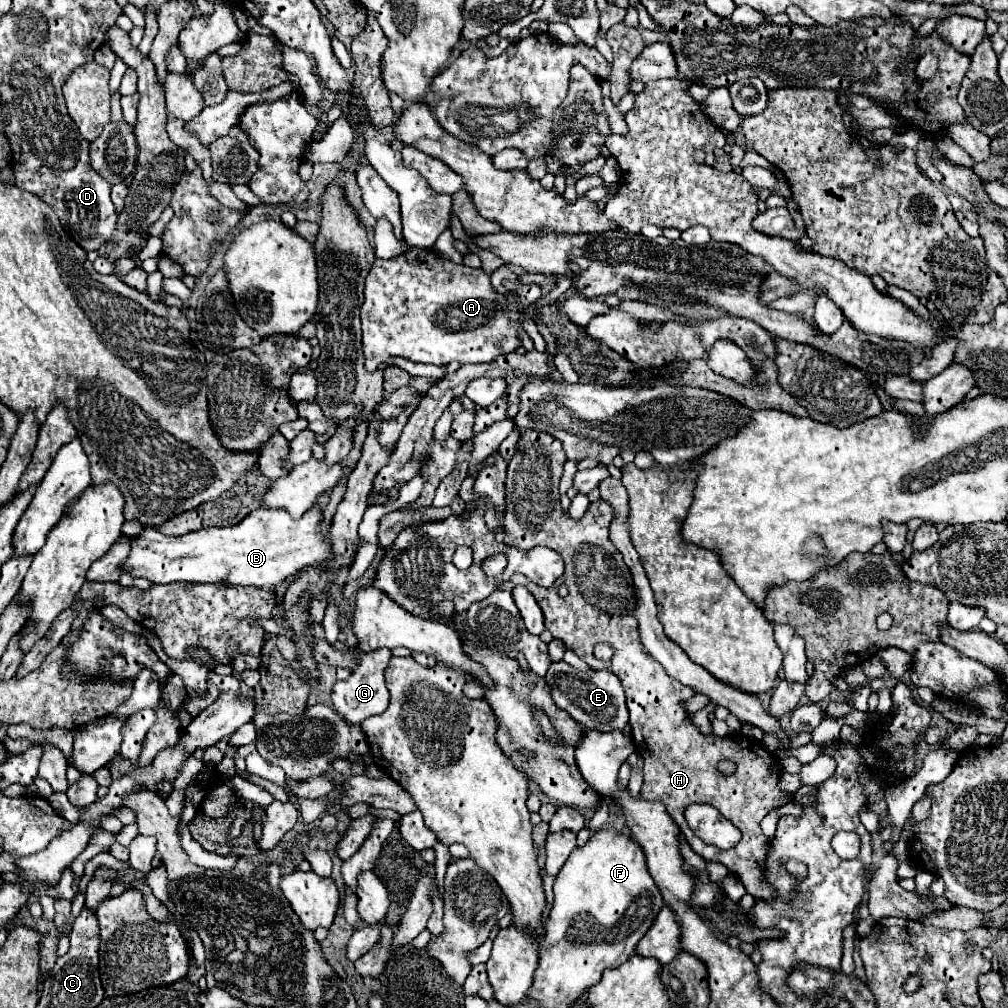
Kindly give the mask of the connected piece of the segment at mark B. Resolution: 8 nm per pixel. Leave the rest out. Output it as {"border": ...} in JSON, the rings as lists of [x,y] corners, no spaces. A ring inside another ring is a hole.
{"border":[[[319,505],[311,507],[303,517],[291,519],[283,509],[255,509],[241,523],[231,527],[205,527],[185,533],[181,537],[163,535],[157,529],[143,529],[131,541],[131,553],[125,561],[125,569],[133,577],[145,577],[151,583],[229,583],[229,585],[253,585],[253,587],[277,587],[281,581],[295,575],[297,569],[307,565],[321,565],[331,559],[331,535],[323,533],[323,511]]]}

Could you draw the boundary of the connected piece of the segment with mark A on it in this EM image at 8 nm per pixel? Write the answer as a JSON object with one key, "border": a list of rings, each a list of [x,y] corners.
{"border":[[[407,249],[395,259],[375,259],[367,279],[365,279],[365,303],[361,307],[361,323],[363,323],[363,353],[365,353],[365,369],[375,371],[379,363],[387,361],[393,355],[419,361],[419,363],[431,363],[431,365],[445,365],[451,361],[459,363],[491,363],[499,355],[511,353],[521,347],[519,333],[523,333],[523,321],[529,319],[537,325],[545,325],[551,335],[557,339],[559,345],[567,343],[583,343],[583,339],[591,339],[583,327],[571,323],[559,311],[559,303],[547,303],[537,305],[531,303],[527,307],[521,307],[519,297],[511,291],[505,295],[499,293],[491,285],[491,275],[485,273],[481,267],[471,269],[465,265],[457,265],[453,261],[437,257],[437,253],[419,251],[419,249]]]}

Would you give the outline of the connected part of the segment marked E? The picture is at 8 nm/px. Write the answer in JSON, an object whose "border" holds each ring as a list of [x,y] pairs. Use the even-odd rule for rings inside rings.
{"border":[[[559,661],[559,663],[551,663],[545,681],[555,705],[567,711],[583,727],[597,731],[613,731],[613,729],[621,731],[627,725],[629,711],[625,705],[625,691],[623,685],[619,683],[619,677],[615,677],[615,673],[593,671],[591,675],[581,675],[581,671],[577,671],[575,667],[567,665],[565,661]]]}

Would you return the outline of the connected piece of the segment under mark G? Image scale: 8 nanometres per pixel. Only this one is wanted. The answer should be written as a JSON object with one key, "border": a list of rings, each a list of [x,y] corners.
{"border":[[[381,647],[379,651],[371,651],[365,653],[361,657],[361,665],[357,671],[353,671],[353,675],[347,681],[337,681],[333,685],[331,691],[331,699],[333,699],[333,707],[349,721],[349,723],[361,723],[363,719],[371,717],[371,715],[379,715],[387,709],[389,705],[389,691],[385,687],[385,675],[383,671],[387,669],[387,663],[391,659],[391,649]]]}

